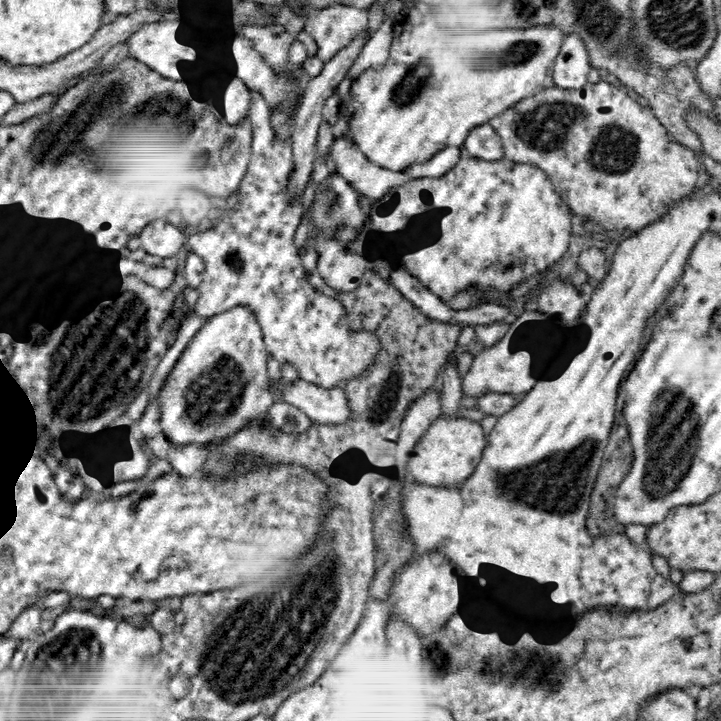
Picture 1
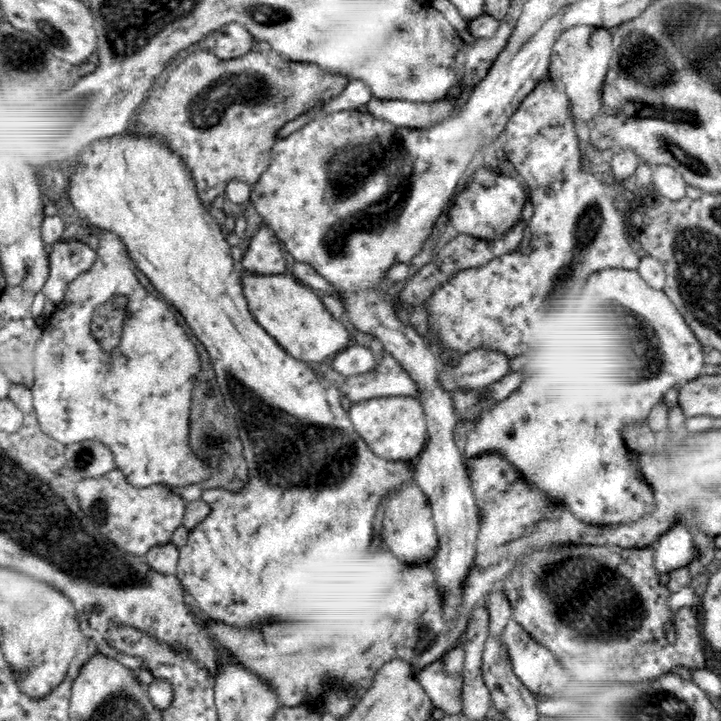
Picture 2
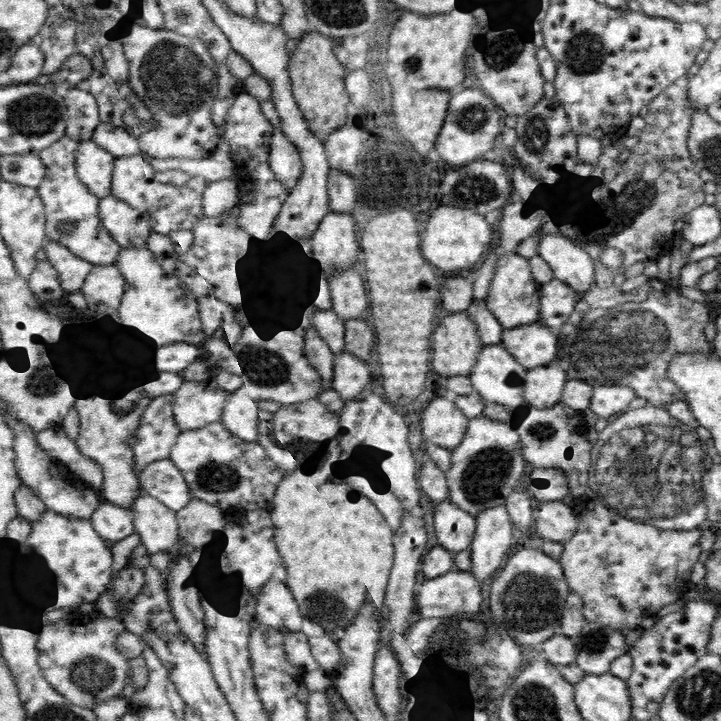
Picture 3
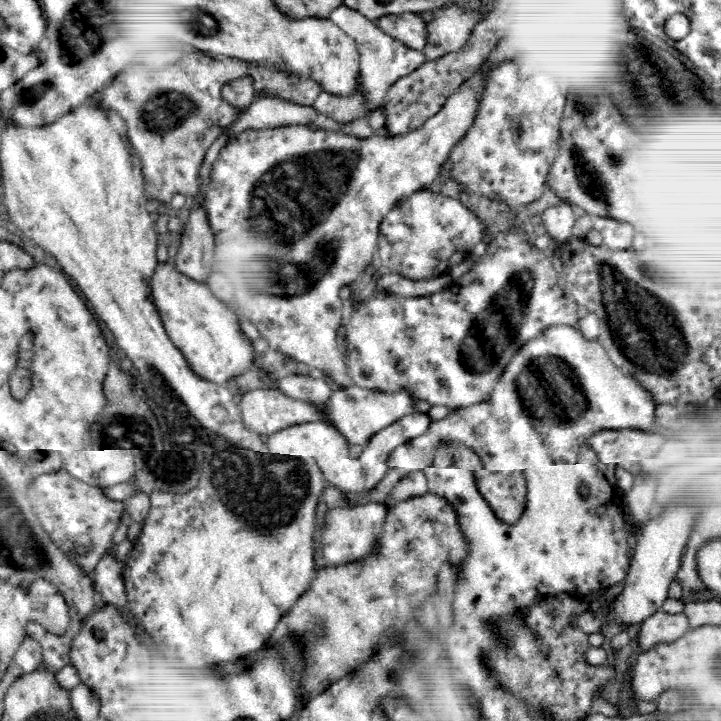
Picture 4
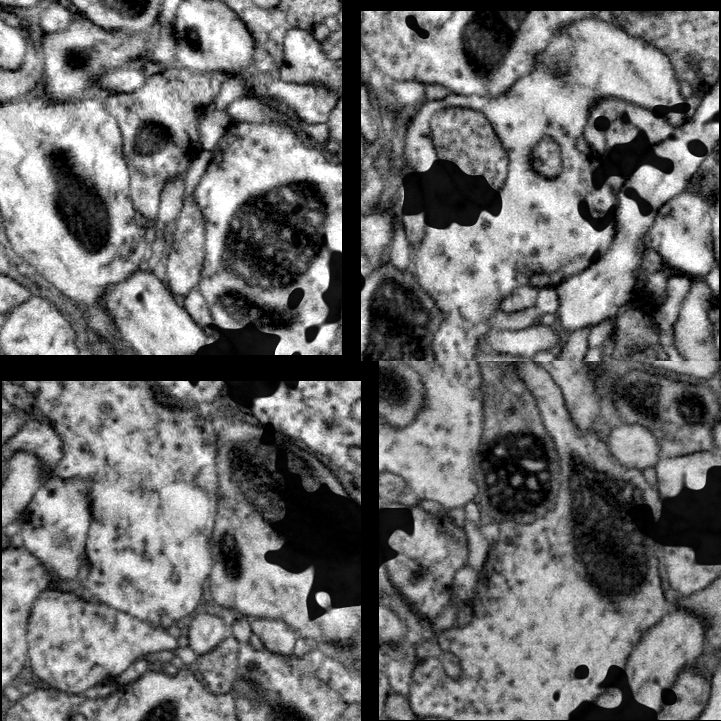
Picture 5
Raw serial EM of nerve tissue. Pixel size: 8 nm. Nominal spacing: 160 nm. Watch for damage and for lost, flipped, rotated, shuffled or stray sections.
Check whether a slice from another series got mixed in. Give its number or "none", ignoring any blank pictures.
3

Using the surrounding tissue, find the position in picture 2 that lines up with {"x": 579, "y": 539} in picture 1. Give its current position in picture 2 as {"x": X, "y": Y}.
{"x": 265, "y": 507}

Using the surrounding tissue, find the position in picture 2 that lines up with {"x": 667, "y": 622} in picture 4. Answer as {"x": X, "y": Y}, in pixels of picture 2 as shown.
{"x": 720, "y": 568}

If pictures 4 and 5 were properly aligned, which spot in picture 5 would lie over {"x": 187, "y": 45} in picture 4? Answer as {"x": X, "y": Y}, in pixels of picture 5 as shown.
{"x": 179, "y": 70}

